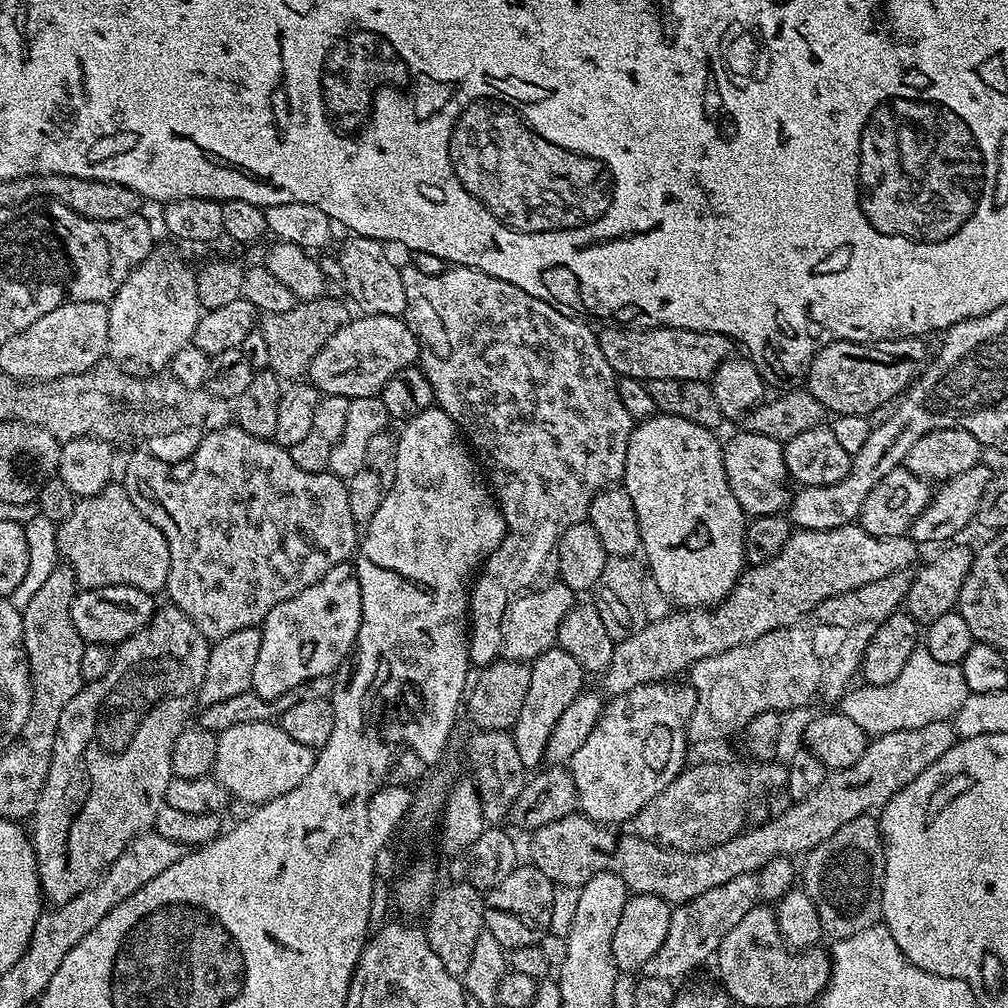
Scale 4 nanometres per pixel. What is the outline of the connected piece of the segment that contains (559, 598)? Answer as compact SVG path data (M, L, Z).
M548 582L535 590L517 595L508 604L506 614L502 618L500 651L503 659L531 662L553 648L558 638L558 626L562 626L562 618L566 618L573 603L574 594L570 586L559 582Z

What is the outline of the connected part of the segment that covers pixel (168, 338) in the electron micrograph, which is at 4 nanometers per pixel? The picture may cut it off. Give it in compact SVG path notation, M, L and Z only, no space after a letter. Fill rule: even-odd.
M153 247L151 254L144 259L122 282L108 304L108 317L110 318L110 330L108 339L111 351L133 360L136 364L145 364L148 370L164 370L171 365L174 354L182 350L182 346L192 343L192 336L196 333L196 327L202 315L200 299L196 293L196 275L178 253L172 248Z

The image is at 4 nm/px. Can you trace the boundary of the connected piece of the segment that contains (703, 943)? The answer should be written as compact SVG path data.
M742 874L738 878L730 878L730 882L722 882L722 886L714 886L714 890L706 890L706 894L698 894L696 898L685 904L673 907L670 918L670 930L666 930L666 939L658 946L658 954L650 958L642 969L643 975L650 978L666 978L676 982L679 976L695 970L699 964L713 959L722 938L746 918L750 909L757 907L760 900L760 878L756 874Z

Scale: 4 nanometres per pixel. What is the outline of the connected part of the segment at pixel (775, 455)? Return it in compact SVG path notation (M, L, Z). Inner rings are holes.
M743 430L737 432L737 436L730 437L723 445L726 478L730 482L734 498L738 498L742 510L749 517L783 513L790 503L790 477L784 457L784 444L762 434Z

